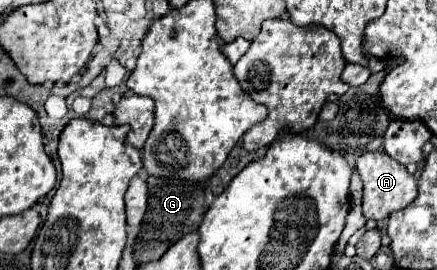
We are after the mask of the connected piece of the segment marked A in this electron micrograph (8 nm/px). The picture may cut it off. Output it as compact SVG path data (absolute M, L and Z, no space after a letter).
M368 151L368 153L364 153L362 157L356 159L356 169L358 169L360 179L364 183L362 209L364 209L366 219L380 221L380 219L388 217L390 213L408 207L418 195L416 179L408 173L408 169L402 163L394 161L384 151Z

